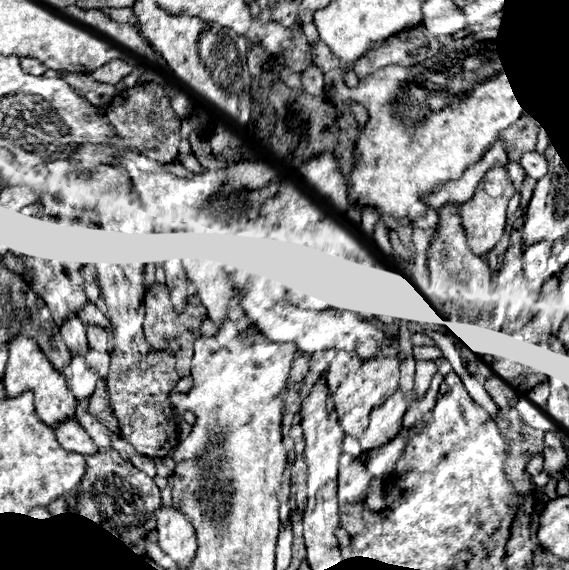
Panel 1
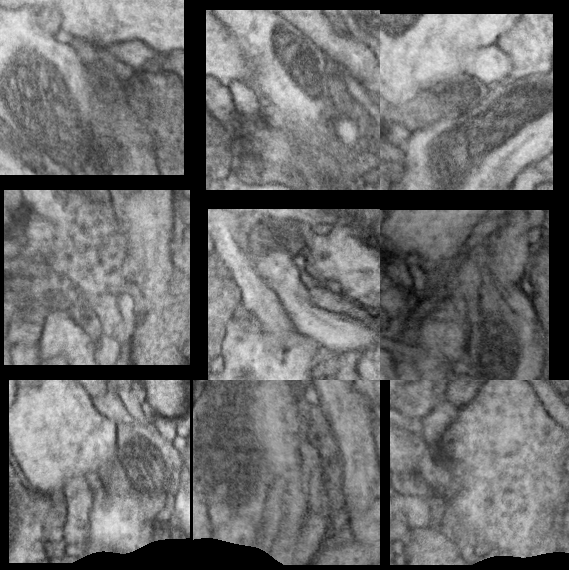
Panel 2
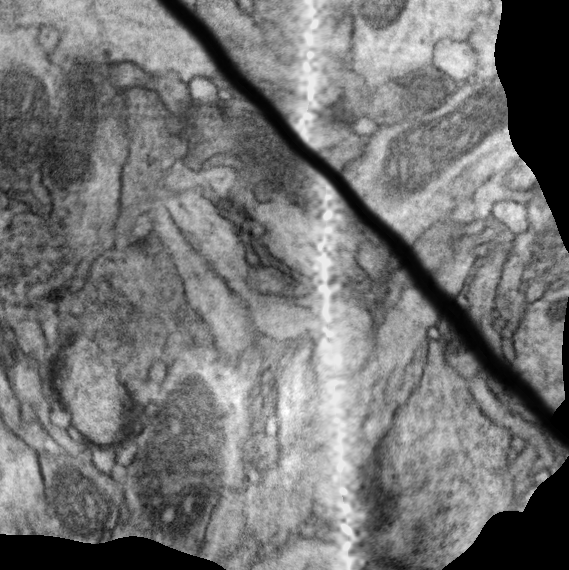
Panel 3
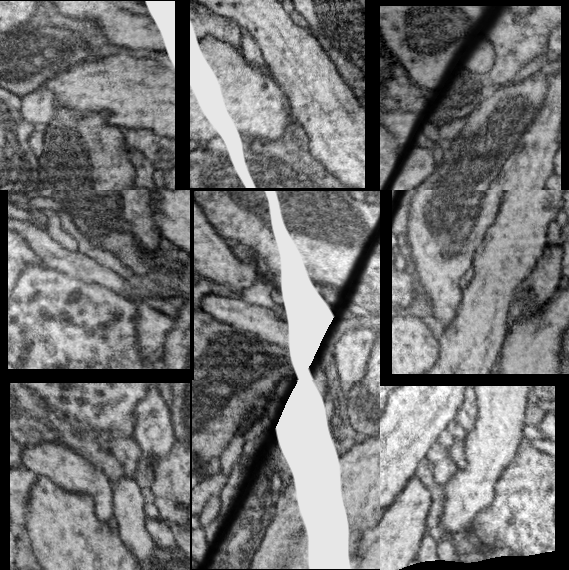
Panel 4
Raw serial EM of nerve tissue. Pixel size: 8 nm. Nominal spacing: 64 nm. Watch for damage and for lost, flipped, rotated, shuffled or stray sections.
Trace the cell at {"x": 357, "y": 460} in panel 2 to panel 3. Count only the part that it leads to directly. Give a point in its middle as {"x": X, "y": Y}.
{"x": 295, "y": 389}

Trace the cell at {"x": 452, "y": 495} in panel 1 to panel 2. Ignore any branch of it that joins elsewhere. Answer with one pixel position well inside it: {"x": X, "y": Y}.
{"x": 506, "y": 461}

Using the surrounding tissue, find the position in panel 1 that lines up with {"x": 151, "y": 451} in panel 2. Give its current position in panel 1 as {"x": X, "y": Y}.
{"x": 128, "y": 489}

